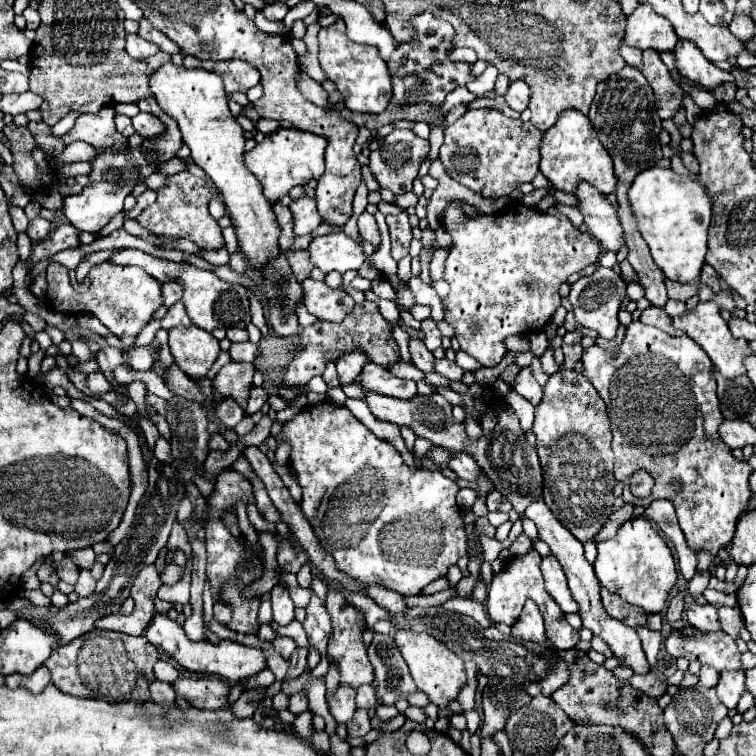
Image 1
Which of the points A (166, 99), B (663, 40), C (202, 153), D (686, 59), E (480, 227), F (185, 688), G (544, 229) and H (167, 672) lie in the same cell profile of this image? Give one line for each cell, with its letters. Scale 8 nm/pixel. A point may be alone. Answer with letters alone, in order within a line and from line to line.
A C
B
D
E G
F
H

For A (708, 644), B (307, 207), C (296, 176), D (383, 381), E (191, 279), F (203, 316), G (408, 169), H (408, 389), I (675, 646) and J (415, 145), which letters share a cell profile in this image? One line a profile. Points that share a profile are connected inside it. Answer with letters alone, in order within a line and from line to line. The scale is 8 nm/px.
A I
B
C
D H
E F
G J

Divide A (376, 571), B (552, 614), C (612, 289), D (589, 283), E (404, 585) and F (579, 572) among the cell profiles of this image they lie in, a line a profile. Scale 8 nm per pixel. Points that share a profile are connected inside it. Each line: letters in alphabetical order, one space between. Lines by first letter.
A E
B
C D
F

